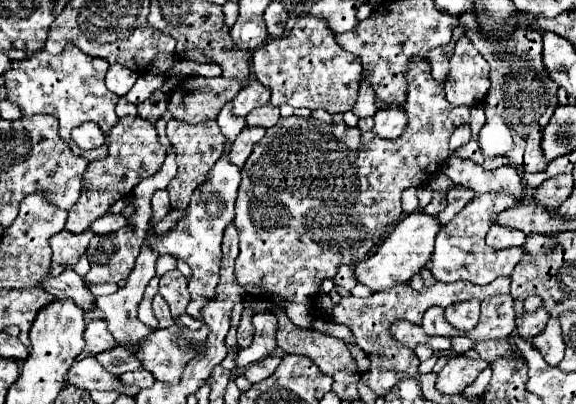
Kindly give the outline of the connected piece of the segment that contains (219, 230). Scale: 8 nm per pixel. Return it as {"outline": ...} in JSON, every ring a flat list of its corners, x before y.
{"outline":[[231,101,221,109,217,123,223,131,223,135,227,137,227,145,225,145,225,153,223,157,215,163,215,167,209,171,207,179,203,181,201,187,197,187,193,191,193,199,187,207,185,217,177,223,177,227,173,231,169,231,167,235,161,237,153,237,153,249,159,253,167,253,173,255,181,261,185,261,192,269,192,276,188,280,188,290,191,293,191,303,187,305,187,315,191,315,193,319,201,319,201,307,205,305,205,299,213,299,215,295,215,287,219,283,219,263,221,263,221,241,223,241,223,231,225,227,233,221,233,209,235,209,235,199,237,199,237,189,239,189,239,181,241,181,241,171,229,163,227,155,229,155,229,147,235,141,235,137,241,133,241,129,245,127,245,119,233,115,231,111]]}

